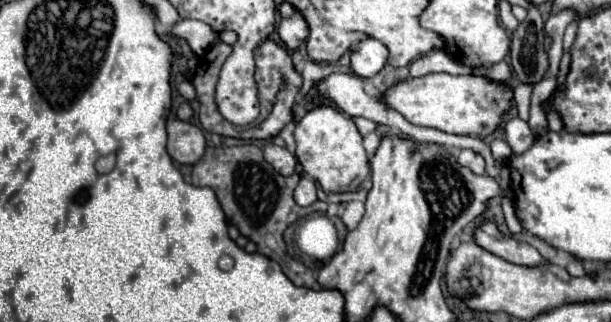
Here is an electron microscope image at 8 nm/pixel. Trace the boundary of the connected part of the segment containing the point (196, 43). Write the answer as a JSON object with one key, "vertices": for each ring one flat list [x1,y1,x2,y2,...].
{"vertices":[[178,20,166,34,184,38,198,56,202,56,218,40,218,34,208,24,198,20]]}

